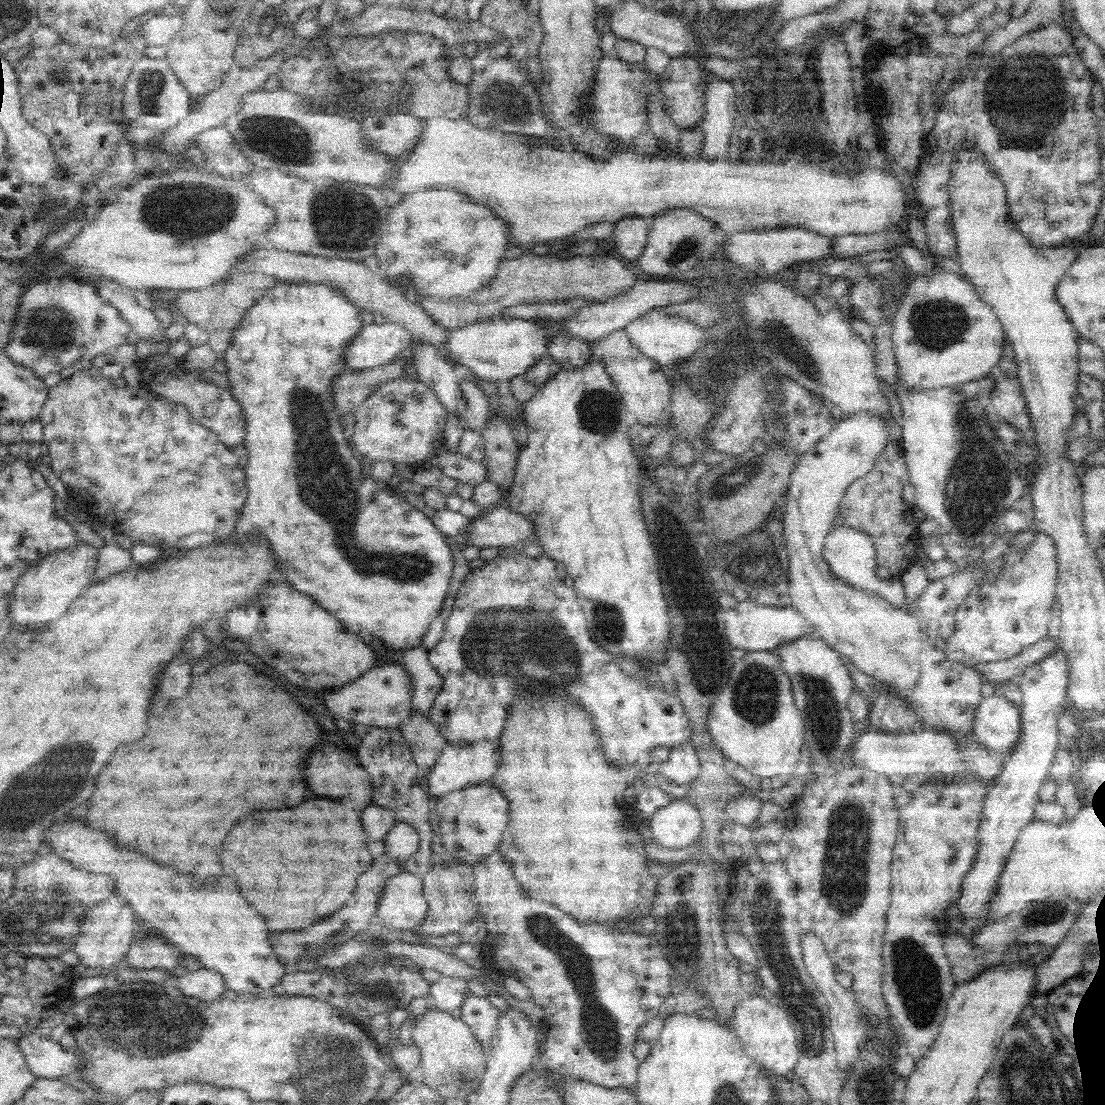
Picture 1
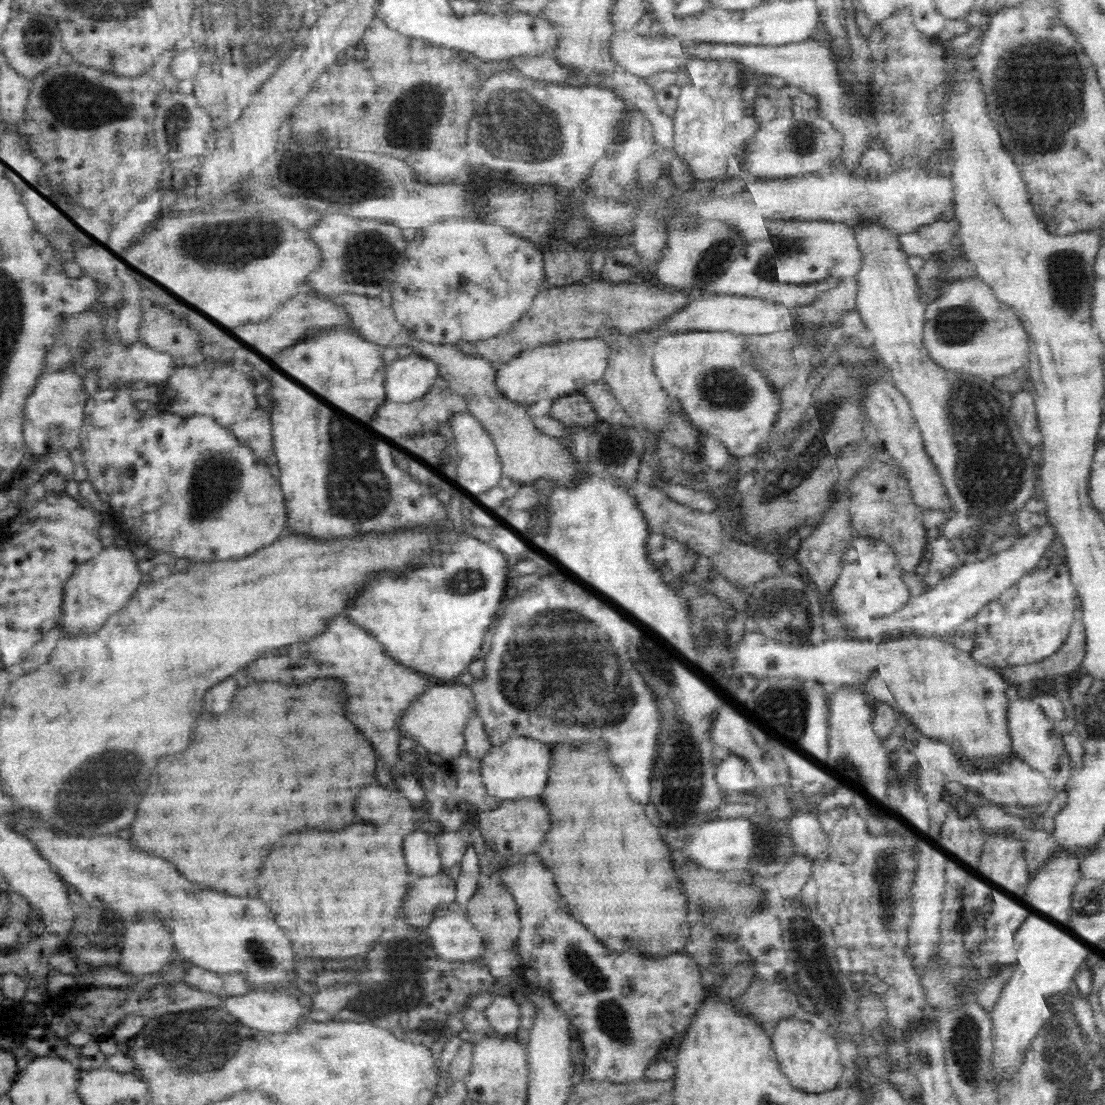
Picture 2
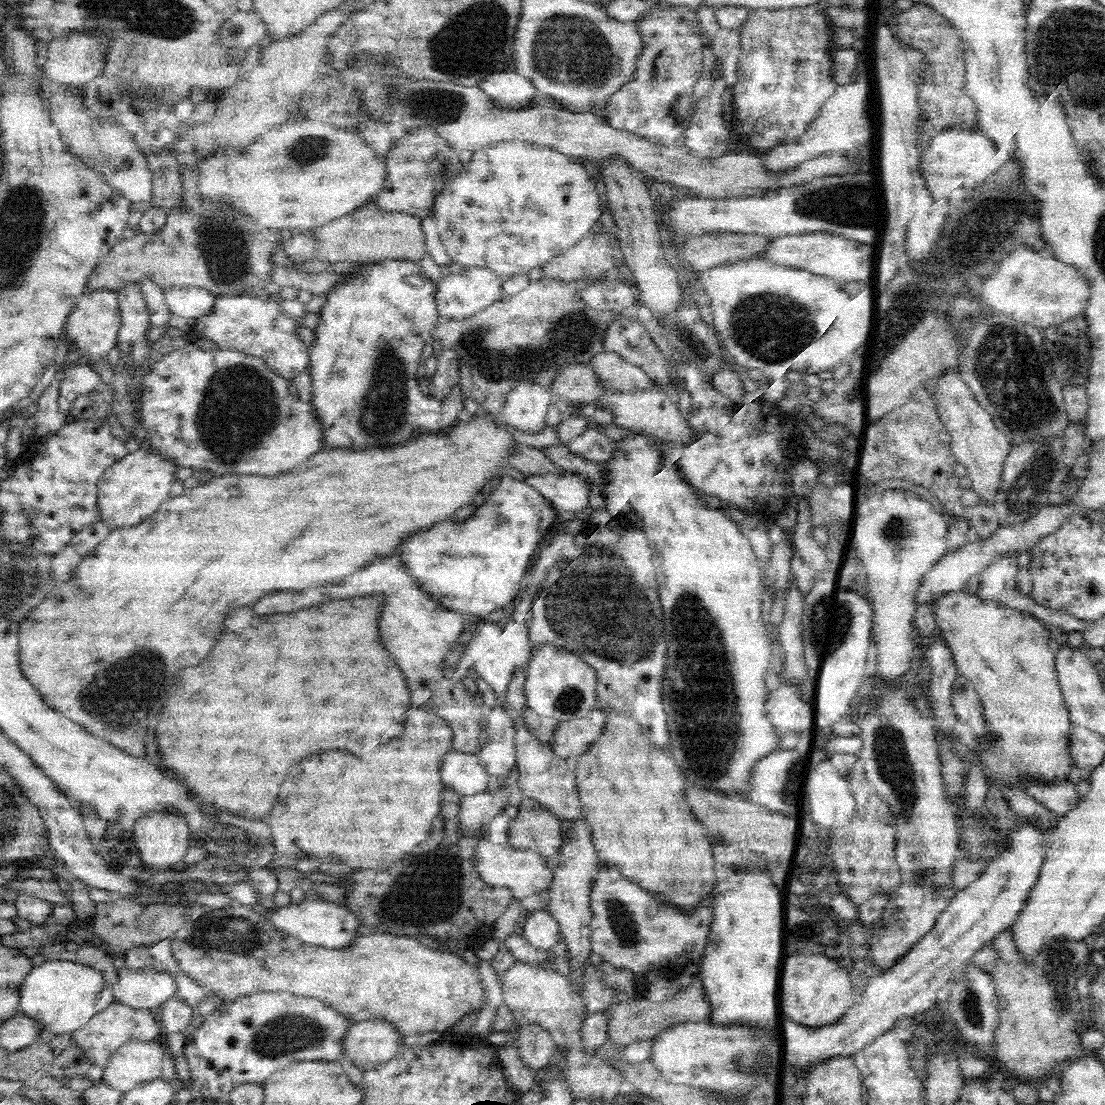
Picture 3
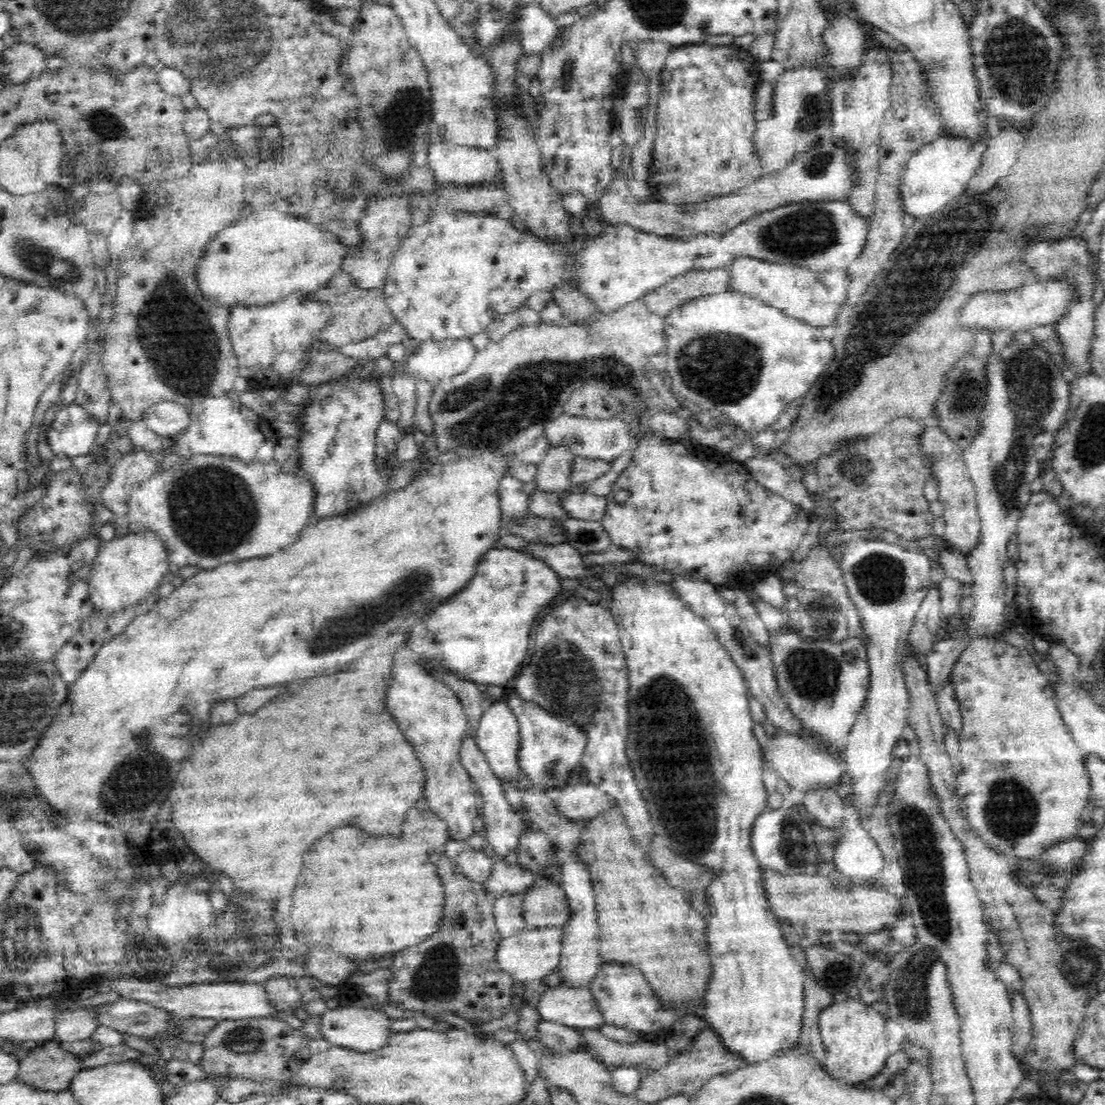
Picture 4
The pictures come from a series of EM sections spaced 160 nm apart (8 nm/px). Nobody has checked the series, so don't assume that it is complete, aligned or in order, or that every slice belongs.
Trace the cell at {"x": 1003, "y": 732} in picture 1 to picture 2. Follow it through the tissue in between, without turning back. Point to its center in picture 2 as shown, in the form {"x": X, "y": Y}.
{"x": 1038, "y": 742}

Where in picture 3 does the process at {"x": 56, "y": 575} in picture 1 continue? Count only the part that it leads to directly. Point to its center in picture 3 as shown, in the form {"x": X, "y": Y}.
{"x": 134, "y": 488}

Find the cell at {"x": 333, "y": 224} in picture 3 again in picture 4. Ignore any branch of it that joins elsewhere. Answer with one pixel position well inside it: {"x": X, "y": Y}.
{"x": 361, "y": 312}

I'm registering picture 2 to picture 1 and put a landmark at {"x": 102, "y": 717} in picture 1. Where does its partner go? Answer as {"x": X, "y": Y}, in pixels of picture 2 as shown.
{"x": 135, "y": 747}

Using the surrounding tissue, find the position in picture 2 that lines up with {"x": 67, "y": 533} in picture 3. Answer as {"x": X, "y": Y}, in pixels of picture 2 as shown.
{"x": 46, "y": 614}

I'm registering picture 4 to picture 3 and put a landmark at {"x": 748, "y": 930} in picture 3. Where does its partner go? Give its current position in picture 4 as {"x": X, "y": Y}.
{"x": 750, "y": 989}

